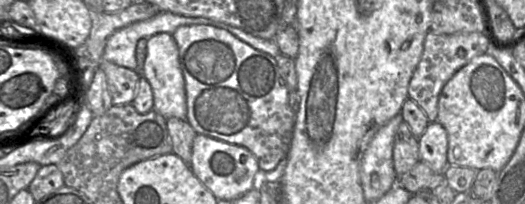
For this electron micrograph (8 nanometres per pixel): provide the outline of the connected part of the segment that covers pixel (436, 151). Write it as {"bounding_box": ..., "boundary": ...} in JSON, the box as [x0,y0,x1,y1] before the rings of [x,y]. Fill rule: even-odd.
{"bounding_box":[418,122,448,173],"boundary":[[[429,122],[424,133],[418,138],[419,155],[434,173],[443,173],[448,165],[448,134],[438,122]]]}

